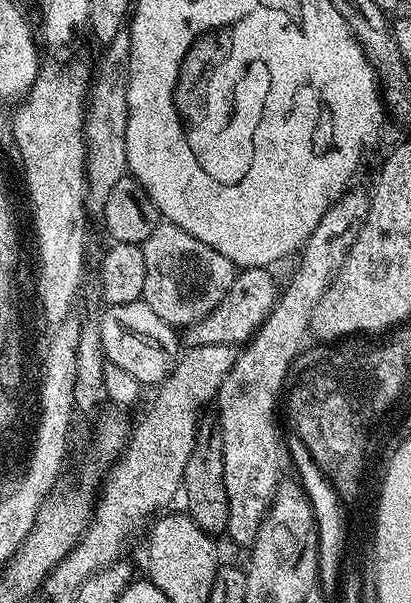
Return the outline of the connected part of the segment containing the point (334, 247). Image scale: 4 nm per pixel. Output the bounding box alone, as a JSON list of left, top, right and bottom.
[214,188,369,549]

